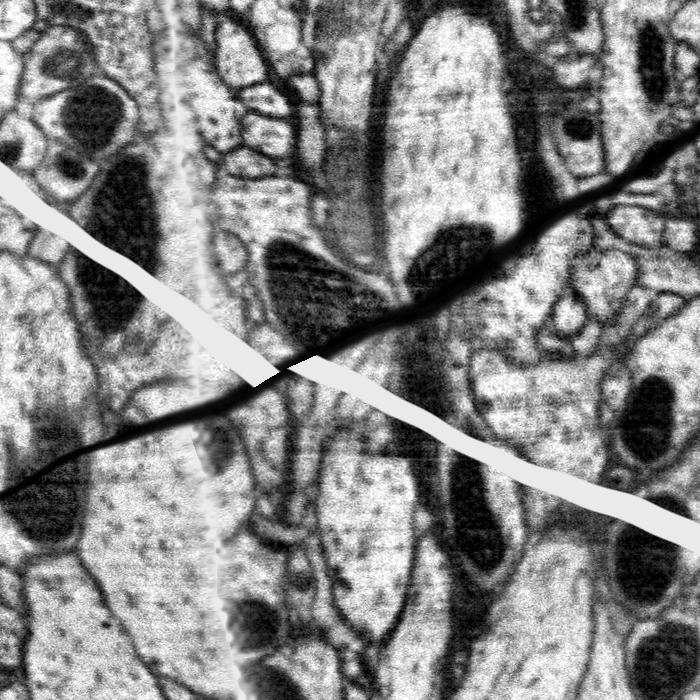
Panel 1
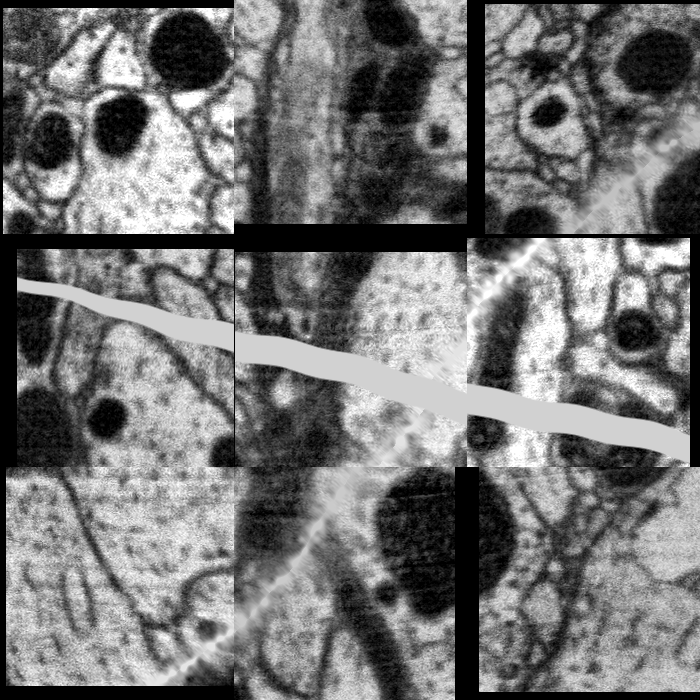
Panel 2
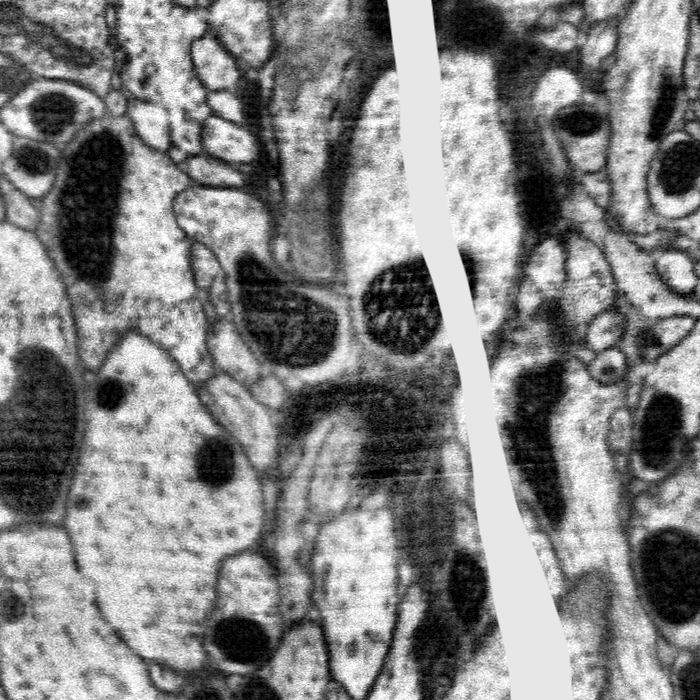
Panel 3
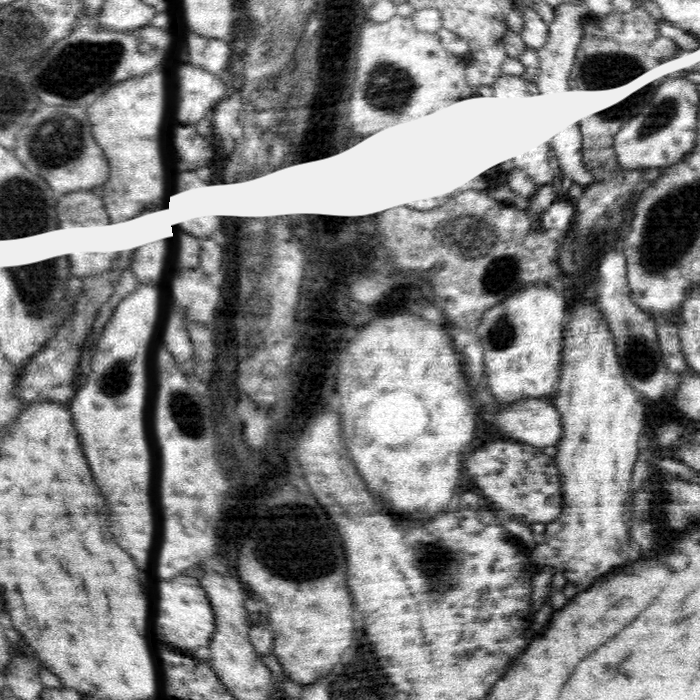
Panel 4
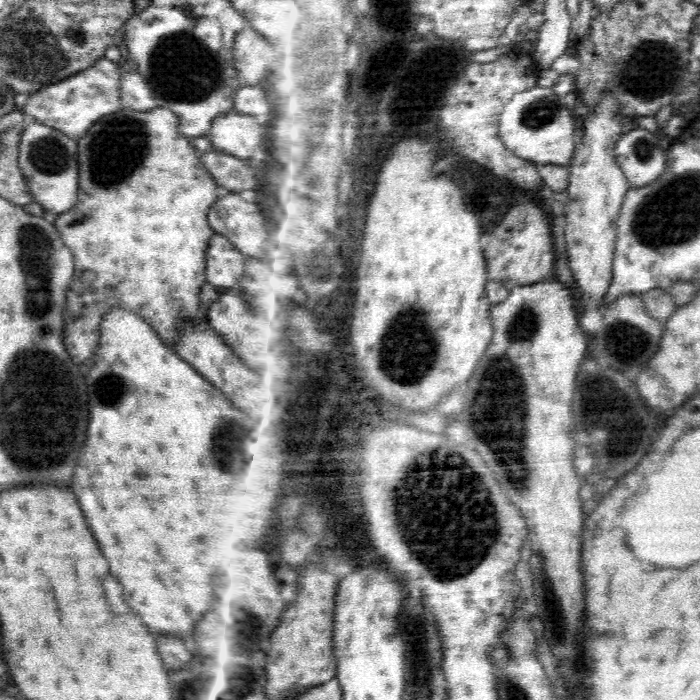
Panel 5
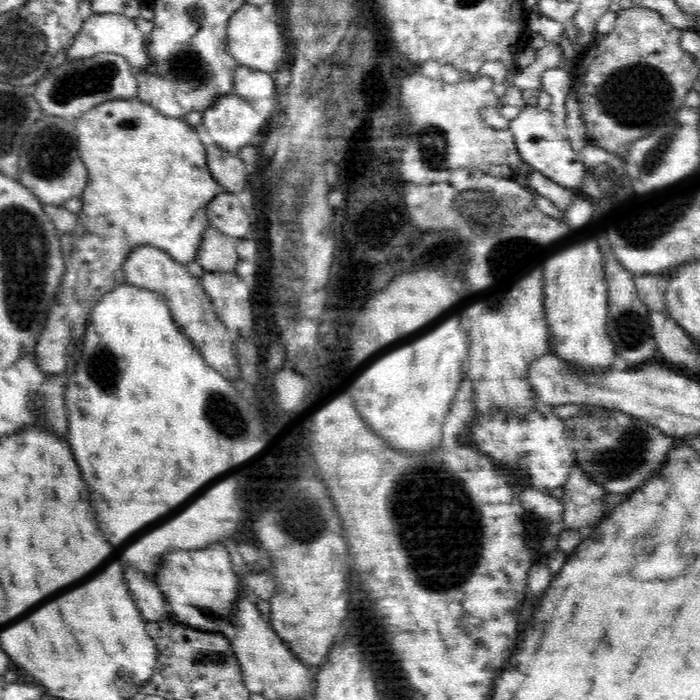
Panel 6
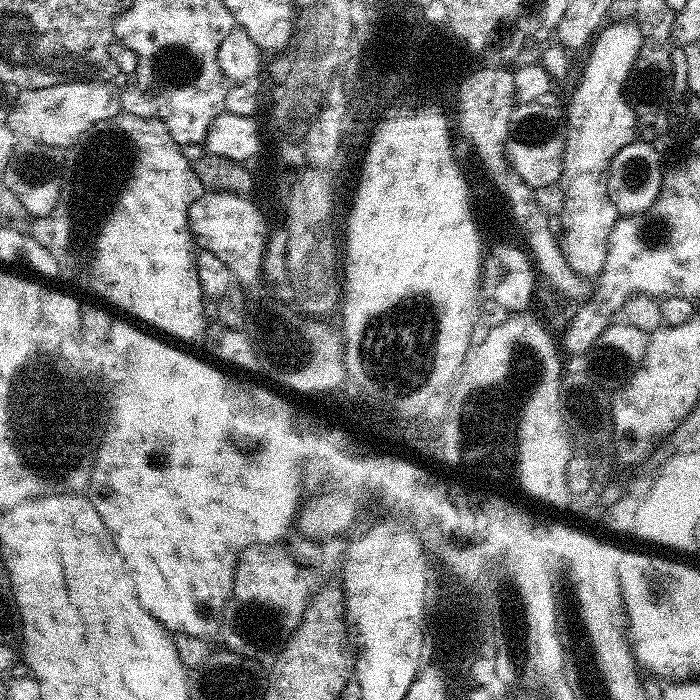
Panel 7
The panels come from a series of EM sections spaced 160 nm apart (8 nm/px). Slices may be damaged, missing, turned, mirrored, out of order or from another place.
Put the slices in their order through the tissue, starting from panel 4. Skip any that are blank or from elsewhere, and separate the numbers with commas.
4, 6, 2, 5, 7, 3, 1

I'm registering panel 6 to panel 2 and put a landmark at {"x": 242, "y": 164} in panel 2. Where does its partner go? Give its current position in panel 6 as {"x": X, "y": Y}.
{"x": 250, "y": 191}

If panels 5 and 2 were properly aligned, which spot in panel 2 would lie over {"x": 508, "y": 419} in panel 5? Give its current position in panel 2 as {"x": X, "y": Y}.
{"x": 499, "y": 440}

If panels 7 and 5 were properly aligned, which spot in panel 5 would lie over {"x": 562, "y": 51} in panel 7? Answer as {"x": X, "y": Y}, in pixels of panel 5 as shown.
{"x": 573, "y": 38}

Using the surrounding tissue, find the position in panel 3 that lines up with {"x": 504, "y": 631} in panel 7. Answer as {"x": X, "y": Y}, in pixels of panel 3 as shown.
{"x": 462, "y": 650}

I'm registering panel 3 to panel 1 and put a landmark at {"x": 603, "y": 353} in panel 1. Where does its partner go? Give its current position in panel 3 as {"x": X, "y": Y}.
{"x": 619, "y": 379}

